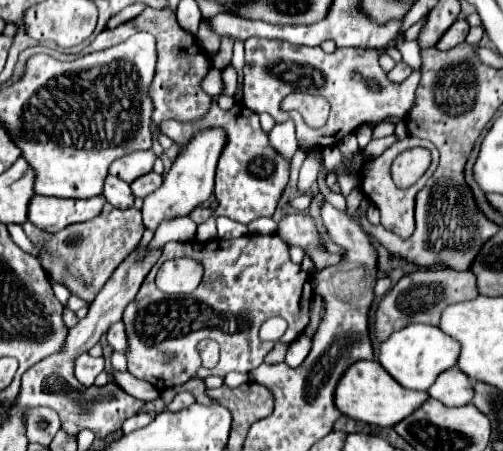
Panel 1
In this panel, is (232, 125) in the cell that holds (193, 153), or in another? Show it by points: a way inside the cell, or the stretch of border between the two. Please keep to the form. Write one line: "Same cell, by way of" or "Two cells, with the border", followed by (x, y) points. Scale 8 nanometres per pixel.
Two cells, with the border (178, 155), (183, 152), (183, 149), (192, 141), (192, 138), (197, 136), (197, 133), (209, 129), (222, 129), (227, 136), (227, 140), (219, 159)

